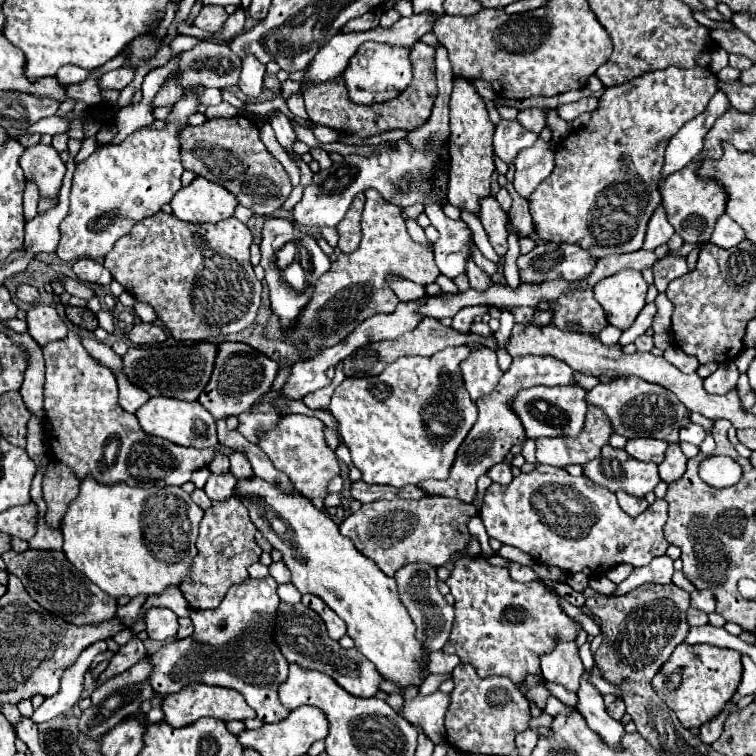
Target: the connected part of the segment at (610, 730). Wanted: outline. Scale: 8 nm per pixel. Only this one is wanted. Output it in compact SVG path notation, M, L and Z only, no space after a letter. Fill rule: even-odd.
M584 674L582 682L580 682L580 690L578 694L578 712L584 716L584 720L588 722L588 726L604 740L604 744L608 744L608 748L622 748L622 736L624 736L624 726L616 720L612 720L606 712L606 706L602 702L602 694L588 682L588 674Z

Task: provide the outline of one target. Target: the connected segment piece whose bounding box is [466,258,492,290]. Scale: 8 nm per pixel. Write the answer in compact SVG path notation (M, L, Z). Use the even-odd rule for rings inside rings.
M468 258L468 262L466 262L466 276L468 276L470 286L472 286L474 290L484 290L486 284L492 284L490 276L484 274L484 272L474 264L472 258Z

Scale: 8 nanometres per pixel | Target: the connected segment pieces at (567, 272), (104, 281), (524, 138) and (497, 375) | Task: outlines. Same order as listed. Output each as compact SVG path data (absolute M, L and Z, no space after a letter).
M540 242L532 252L518 256L520 282L546 282L546 280L580 280L592 272L596 258L574 244Z
M78 258L74 264L72 264L72 270L76 272L76 276L84 282L96 282L96 284L102 284L102 286L108 286L112 276L110 272L98 262L98 260L92 260L92 258Z
M502 120L498 124L498 128L496 128L496 134L494 134L494 154L502 162L512 166L516 156L518 156L518 152L522 148L532 146L536 140L538 140L538 134L522 128L516 120L514 122Z
M486 346L472 350L470 356L462 362L462 378L472 400L490 394L500 382L502 374L504 372L496 362L496 352Z

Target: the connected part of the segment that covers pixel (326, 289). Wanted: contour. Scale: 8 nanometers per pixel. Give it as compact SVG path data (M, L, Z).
M372 188L364 194L366 206L362 214L360 248L352 254L338 254L338 258L332 262L332 268L318 278L314 296L310 304L304 308L302 318L292 332L284 332L278 324L278 318L272 314L272 320L266 328L266 334L270 338L286 336L286 340L292 342L296 348L300 348L302 344L318 348L334 346L336 342L344 340L366 318L378 312L394 312L400 300L386 284L388 274L400 274L422 286L432 284L440 274L440 270L434 264L432 248L414 242L406 232L400 208L388 204L384 198L380 198L380 192Z

